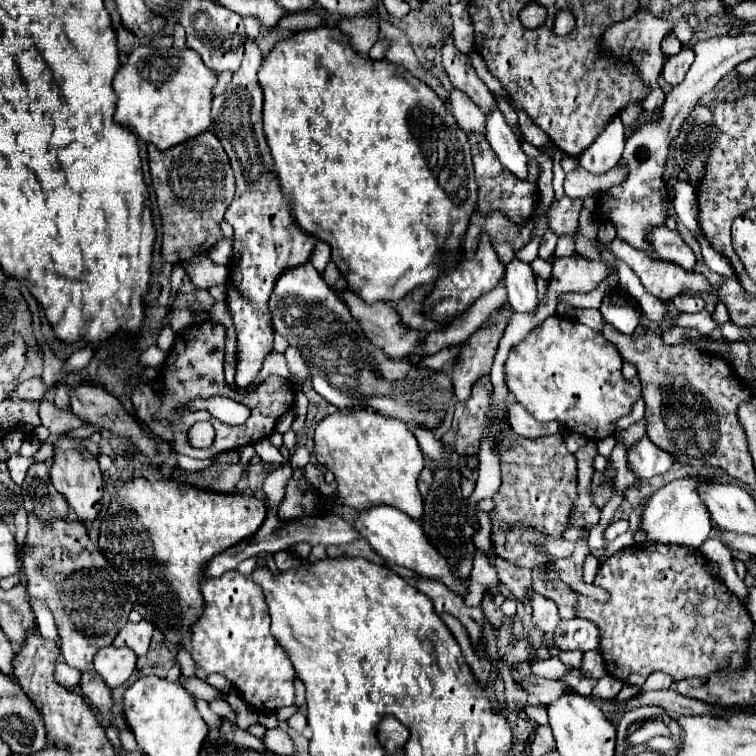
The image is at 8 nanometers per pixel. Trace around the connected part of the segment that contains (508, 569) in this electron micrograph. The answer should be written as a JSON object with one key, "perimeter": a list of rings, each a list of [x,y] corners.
{"perimeter":[[[496,559],[496,571],[500,581],[518,597],[518,599],[526,599],[526,591],[532,587],[530,585],[530,569],[514,565],[510,561],[504,559]]]}

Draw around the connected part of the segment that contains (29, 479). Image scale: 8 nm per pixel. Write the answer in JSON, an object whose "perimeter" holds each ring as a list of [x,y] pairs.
{"perimeter":[[[44,461],[30,465],[26,479],[22,483],[22,499],[24,509],[28,513],[36,513],[44,521],[68,517],[66,499],[54,489],[54,485],[50,485],[48,467],[44,465]]]}

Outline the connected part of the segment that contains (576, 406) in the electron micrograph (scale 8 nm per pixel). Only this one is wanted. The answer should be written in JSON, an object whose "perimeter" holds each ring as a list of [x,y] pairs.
{"perimeter":[[[554,315],[532,329],[526,339],[512,347],[504,365],[504,375],[508,391],[514,393],[516,401],[538,421],[558,421],[570,431],[576,431],[592,441],[600,441],[608,433],[612,433],[616,421],[624,413],[630,413],[632,405],[642,395],[640,381],[624,379],[620,369],[622,357],[618,357],[618,349],[614,349],[614,345],[610,345],[600,333],[578,323],[576,319]]]}

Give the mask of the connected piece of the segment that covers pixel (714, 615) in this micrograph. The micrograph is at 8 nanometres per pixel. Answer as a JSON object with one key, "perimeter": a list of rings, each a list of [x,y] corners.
{"perimeter":[[[634,543],[620,553],[608,557],[596,573],[594,585],[606,589],[610,599],[600,603],[590,597],[578,599],[578,617],[594,623],[600,631],[600,655],[604,659],[606,671],[626,685],[644,685],[646,677],[660,669],[670,673],[674,679],[706,677],[720,665],[726,671],[740,671],[746,665],[748,639],[754,633],[754,623],[734,593],[728,593],[726,585],[708,571],[706,557],[696,549],[686,549],[682,545],[664,543]]]}

